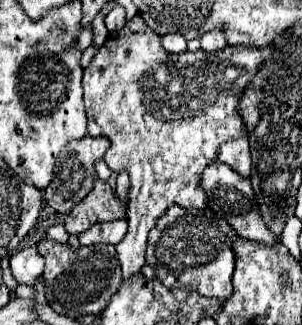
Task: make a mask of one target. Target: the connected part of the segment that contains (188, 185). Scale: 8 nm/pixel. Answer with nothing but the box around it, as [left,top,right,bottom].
[83,17,271,277]

